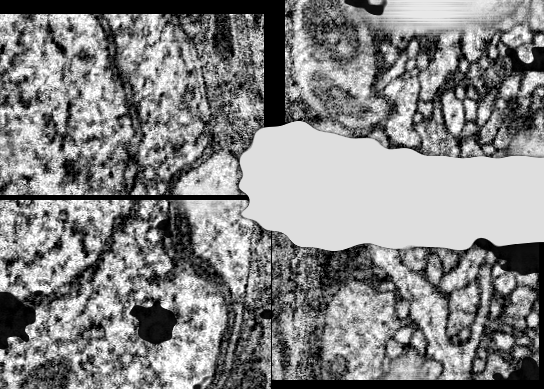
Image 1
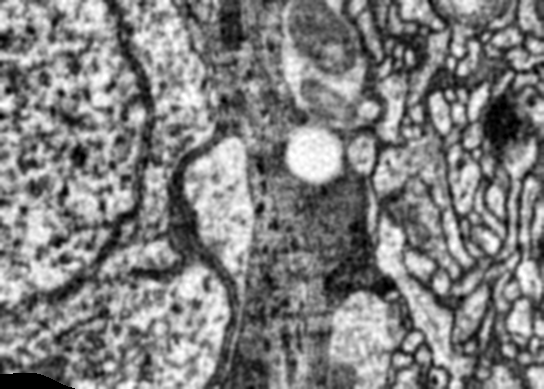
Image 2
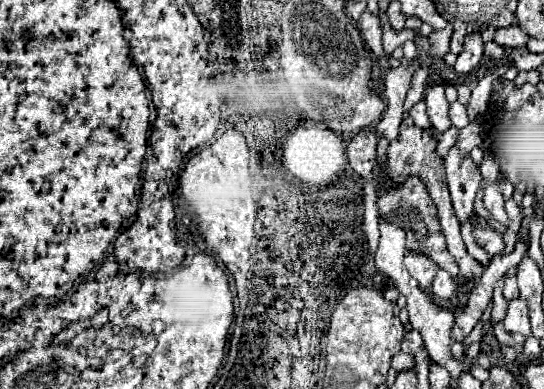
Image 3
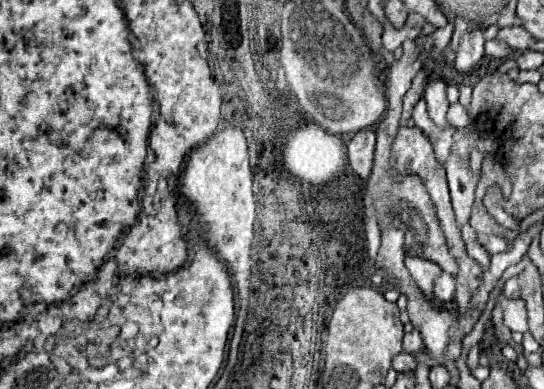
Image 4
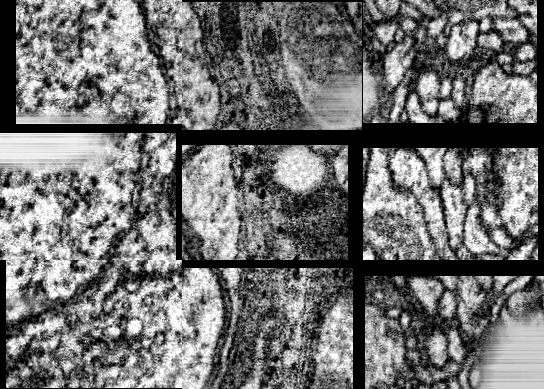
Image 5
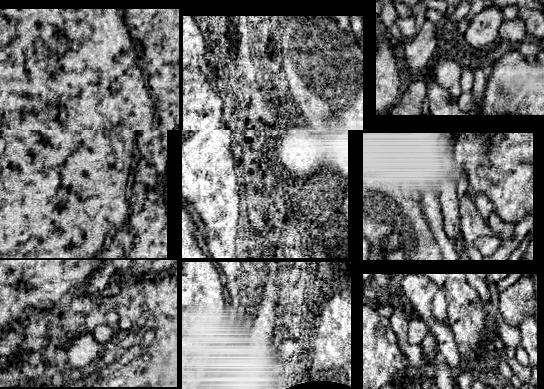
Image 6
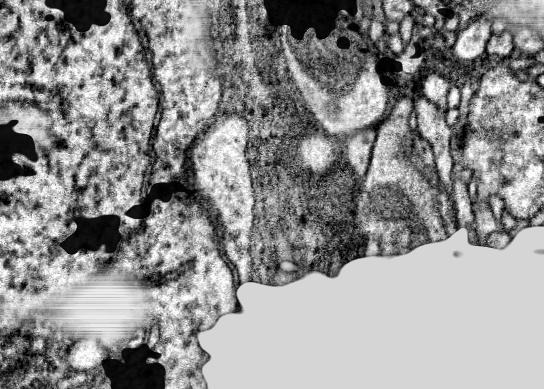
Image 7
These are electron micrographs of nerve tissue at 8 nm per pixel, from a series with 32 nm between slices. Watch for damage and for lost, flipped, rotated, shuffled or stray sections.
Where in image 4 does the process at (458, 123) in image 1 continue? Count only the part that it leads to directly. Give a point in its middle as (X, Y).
(436, 97)

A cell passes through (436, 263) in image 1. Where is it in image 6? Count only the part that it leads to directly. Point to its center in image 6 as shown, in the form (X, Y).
(439, 305)

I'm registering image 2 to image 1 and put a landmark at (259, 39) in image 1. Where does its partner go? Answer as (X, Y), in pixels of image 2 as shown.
(268, 26)

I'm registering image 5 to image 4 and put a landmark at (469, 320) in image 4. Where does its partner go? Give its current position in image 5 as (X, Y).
(471, 336)

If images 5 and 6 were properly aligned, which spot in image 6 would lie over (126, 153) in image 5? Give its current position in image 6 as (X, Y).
(117, 148)

